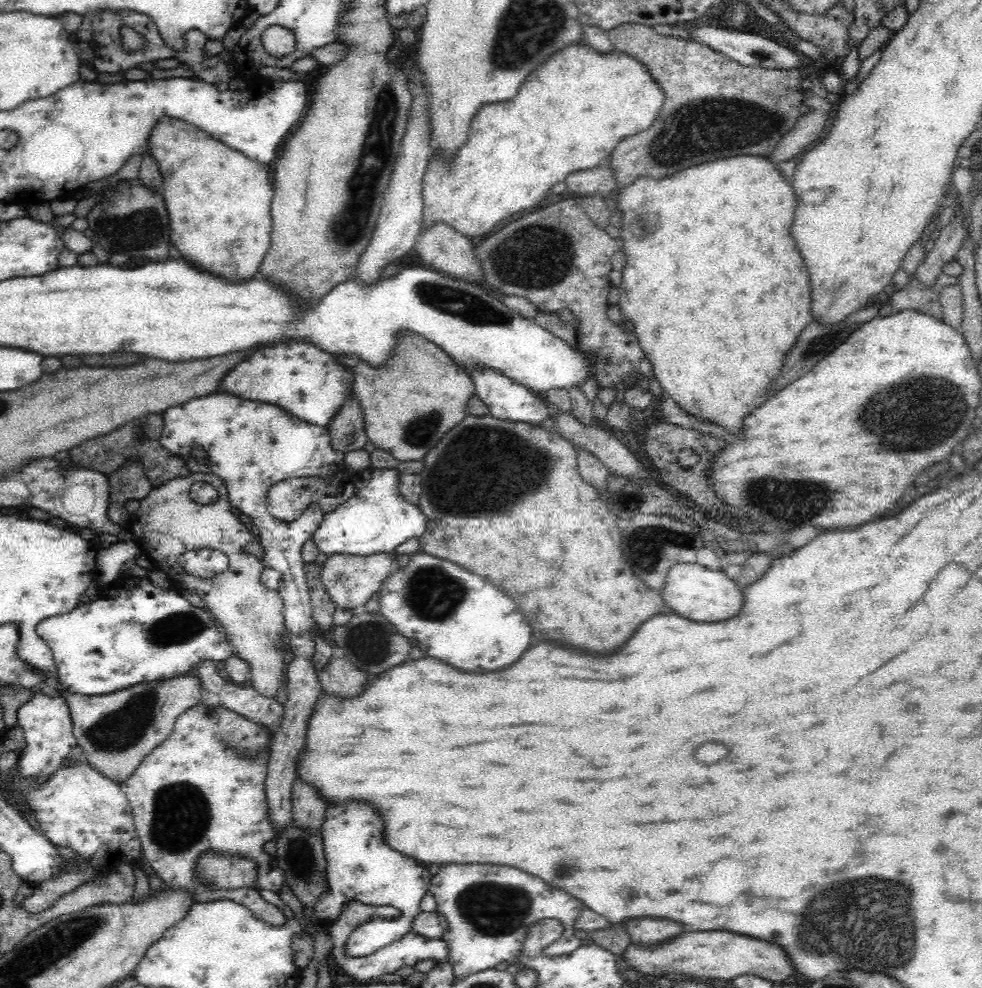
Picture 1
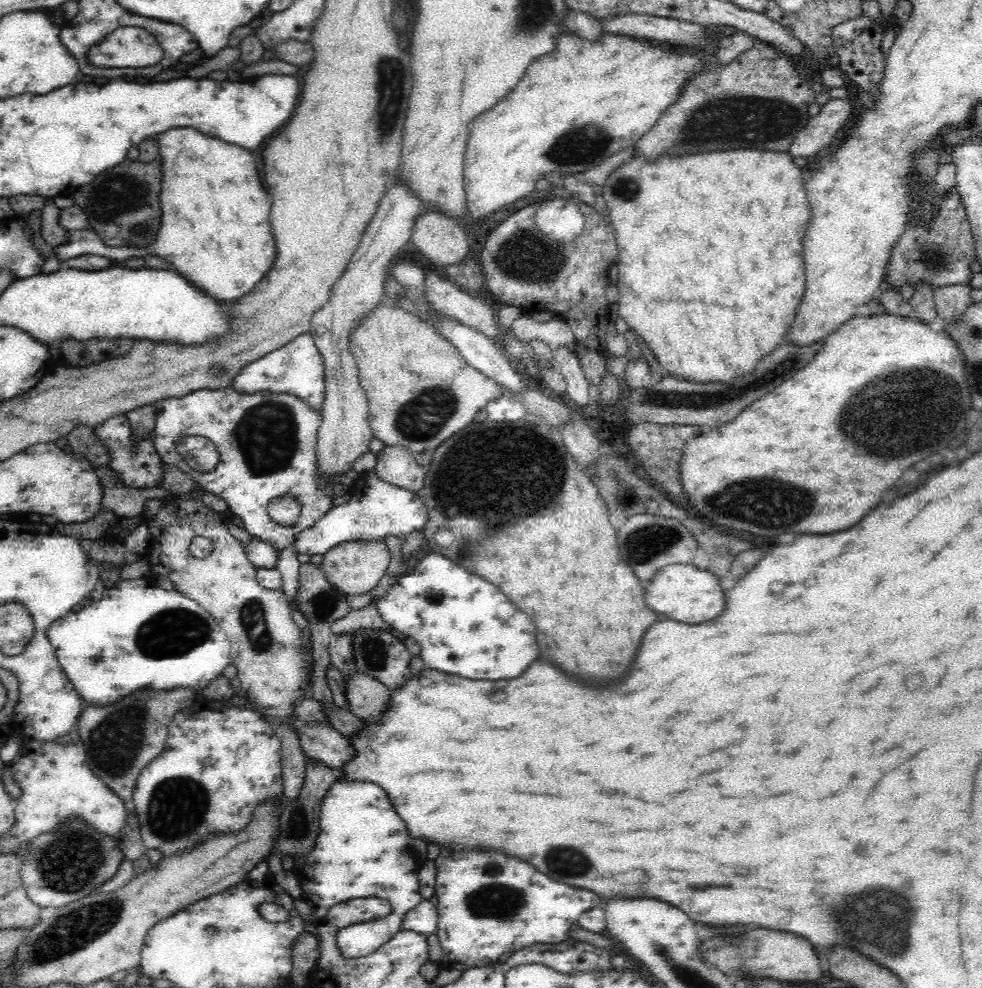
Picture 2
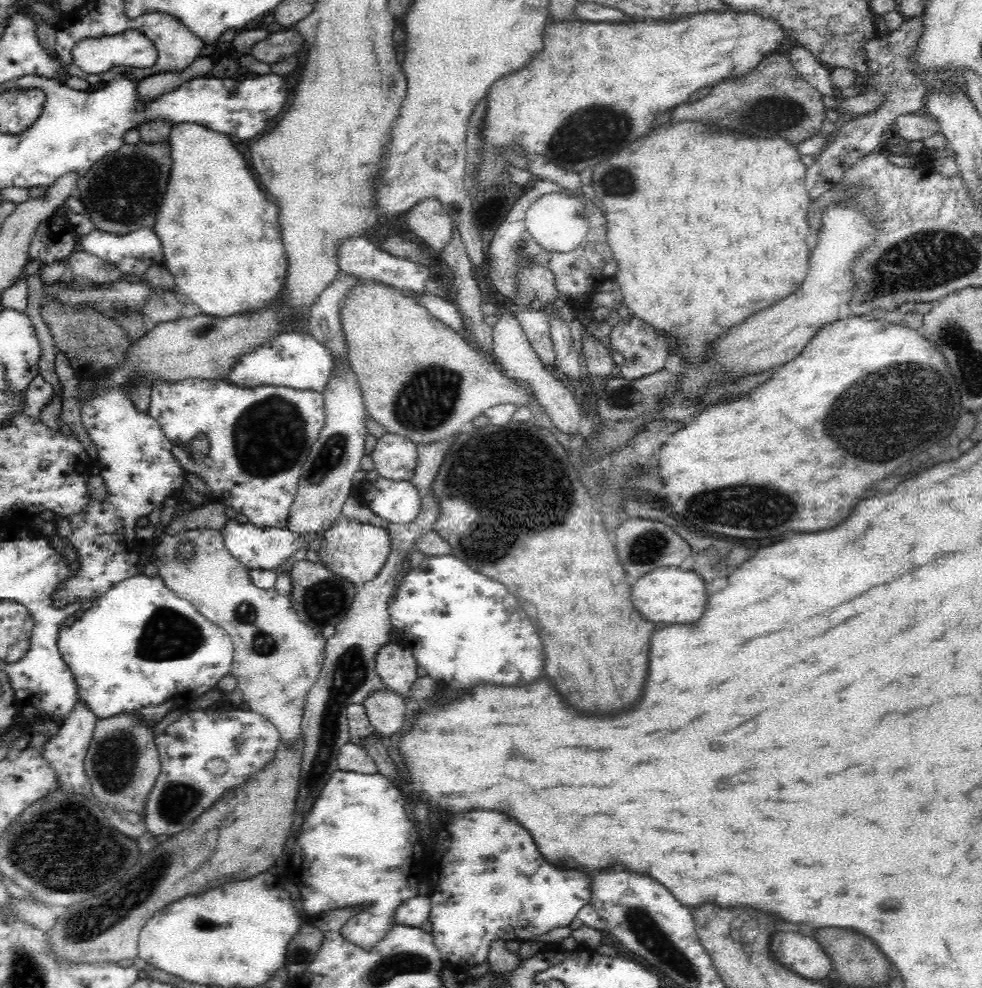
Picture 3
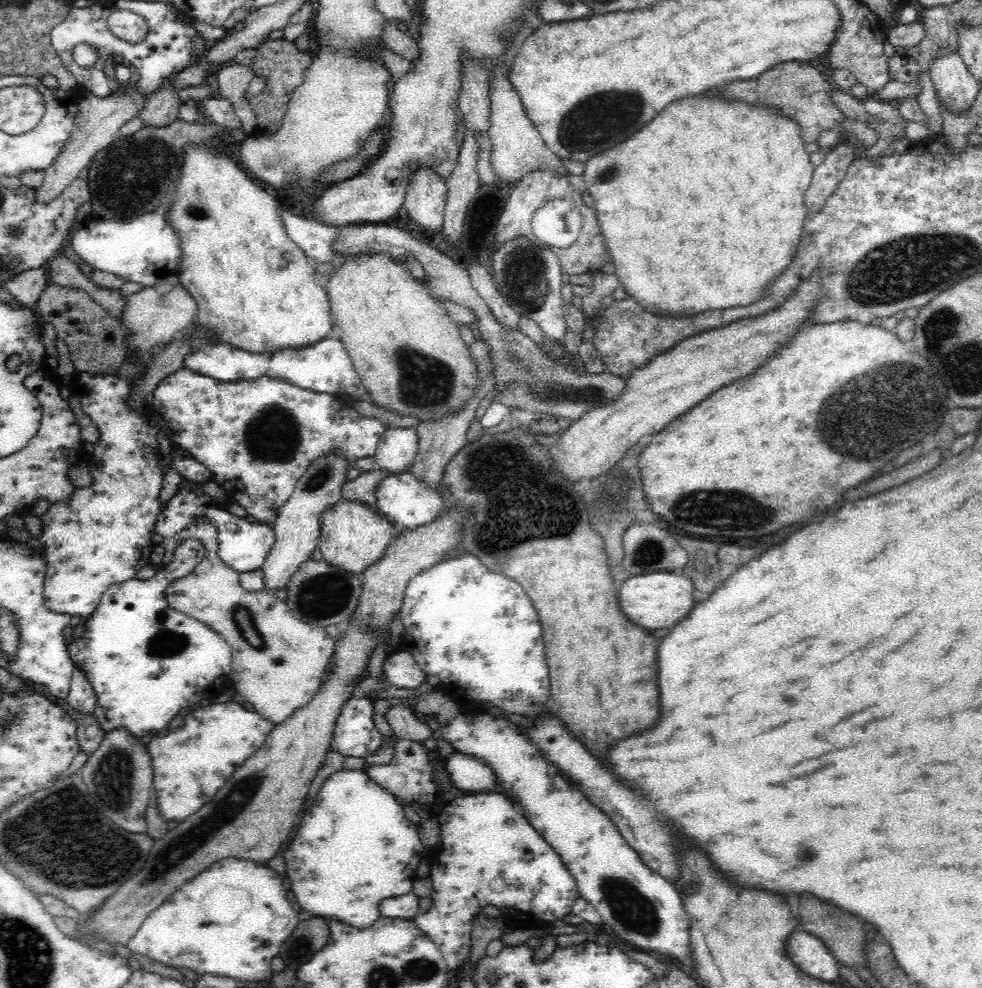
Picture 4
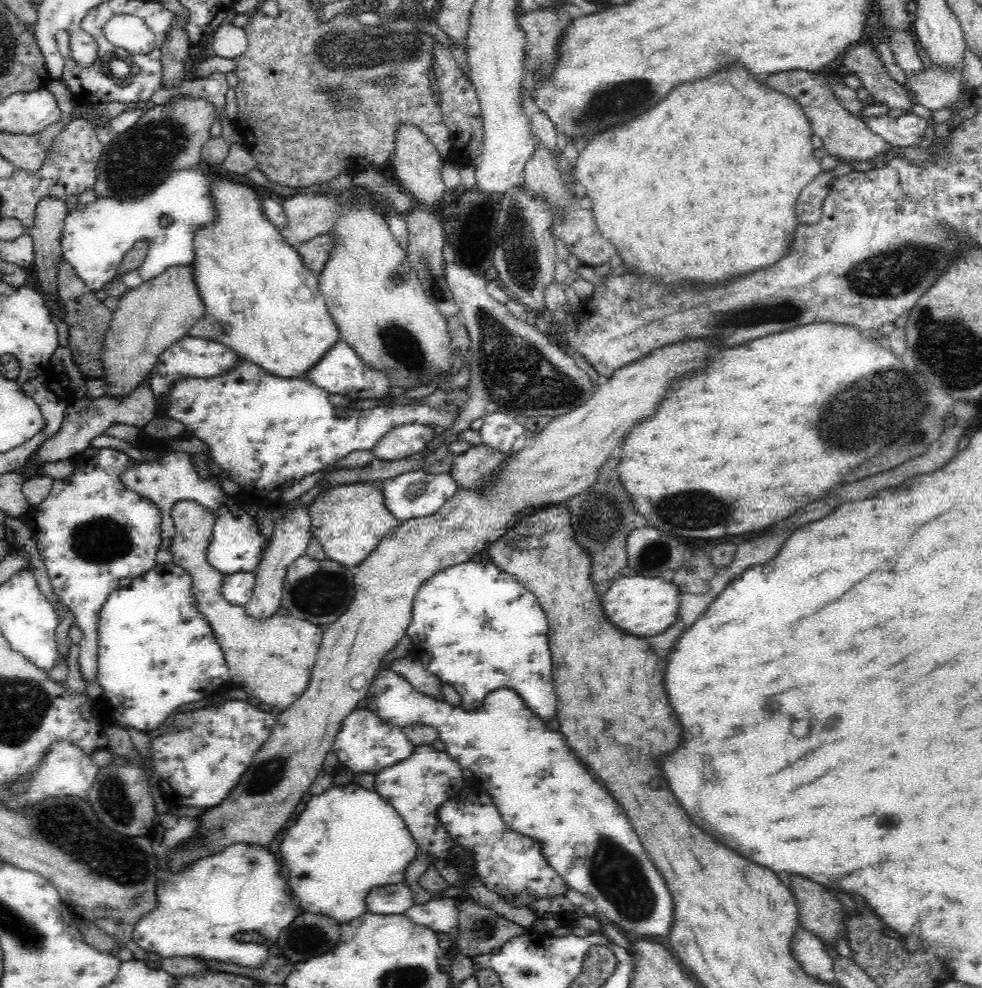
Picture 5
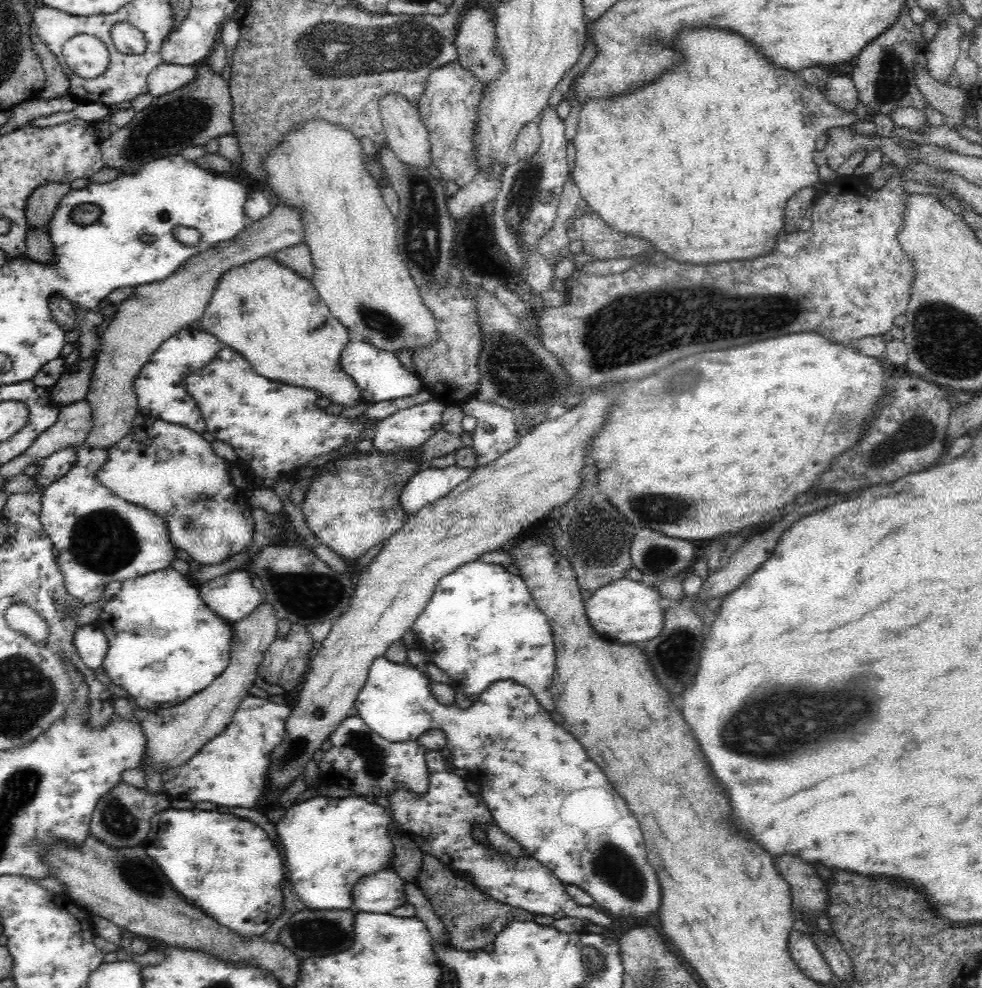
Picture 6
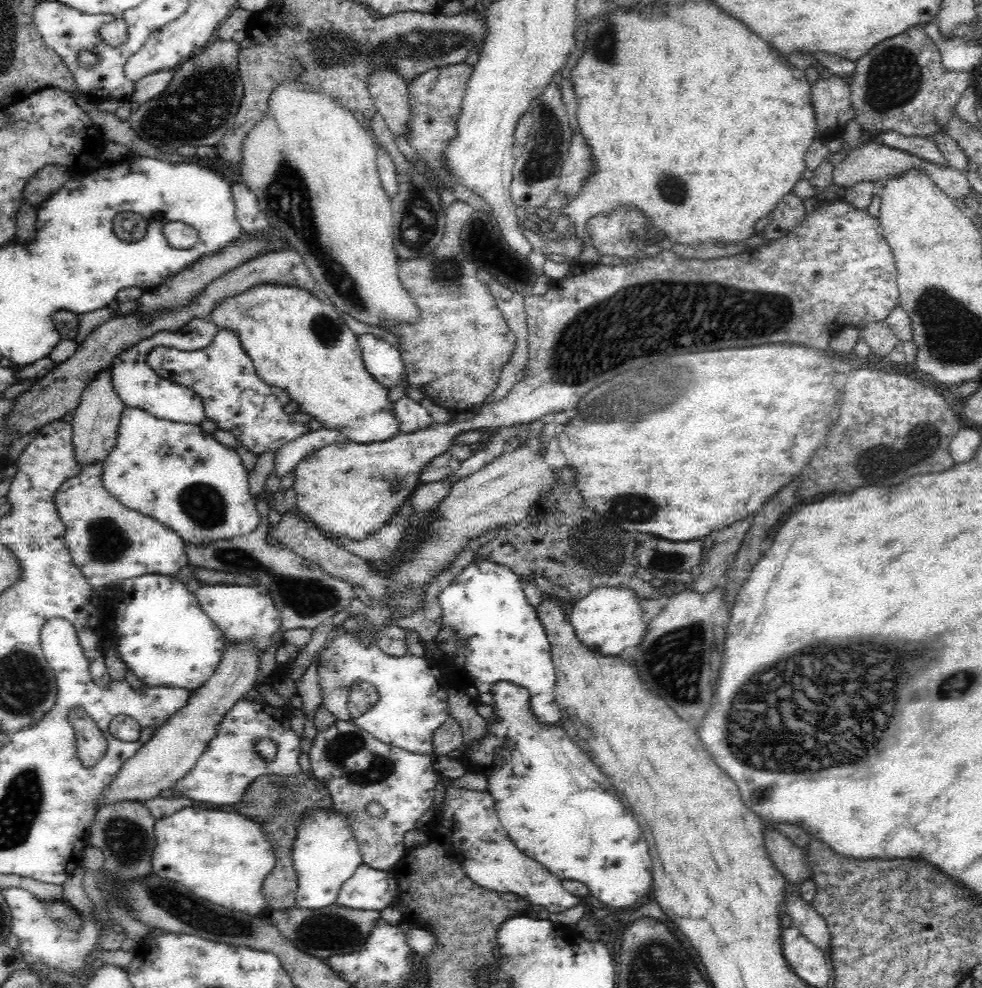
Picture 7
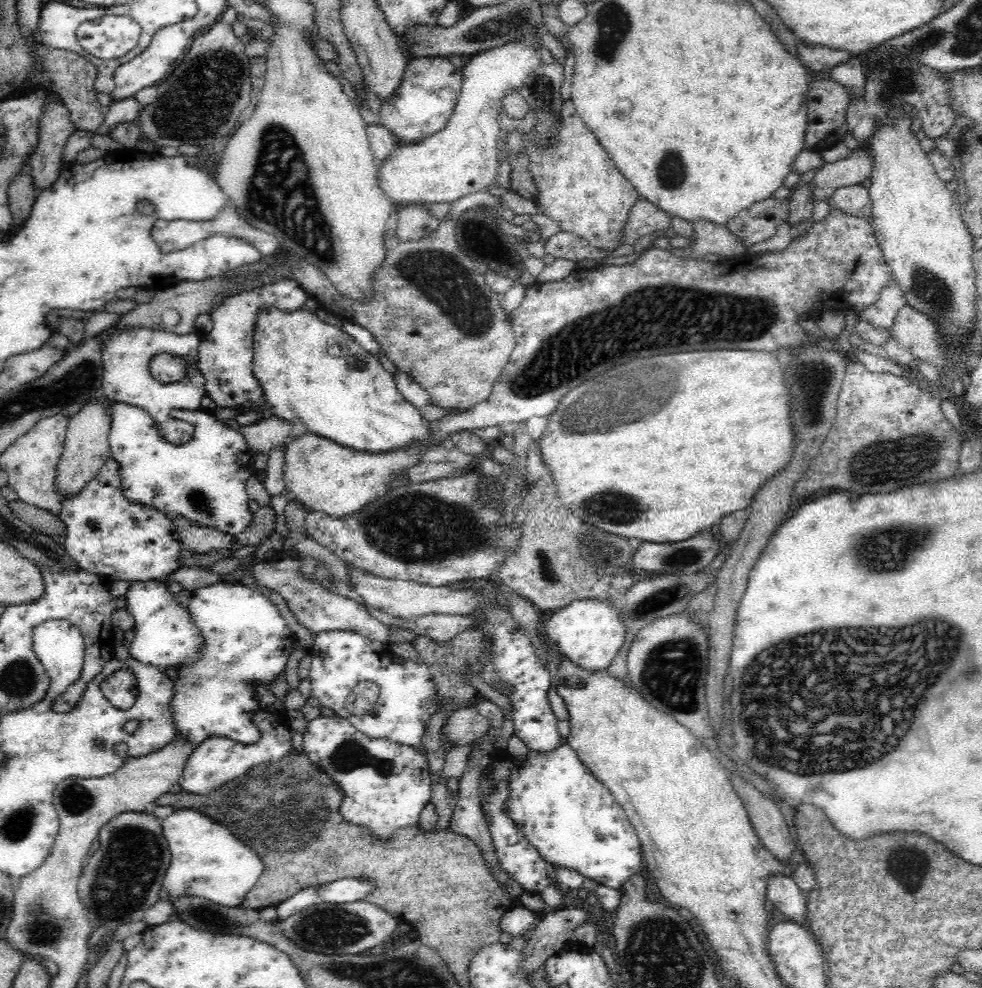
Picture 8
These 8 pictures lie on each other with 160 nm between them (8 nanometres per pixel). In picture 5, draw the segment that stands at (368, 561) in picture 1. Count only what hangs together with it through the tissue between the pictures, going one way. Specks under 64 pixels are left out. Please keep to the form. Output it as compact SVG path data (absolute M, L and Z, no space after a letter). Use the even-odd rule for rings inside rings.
M372 484L346 486L344 504L316 504L309 506L313 536L322 546L326 559L354 570L376 548L378 543L401 522L384 506L382 488Z

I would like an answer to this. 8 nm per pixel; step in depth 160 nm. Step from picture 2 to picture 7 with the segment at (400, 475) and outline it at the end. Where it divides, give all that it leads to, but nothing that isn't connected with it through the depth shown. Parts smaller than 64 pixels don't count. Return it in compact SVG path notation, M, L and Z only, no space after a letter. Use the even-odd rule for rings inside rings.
M402 397L394 404L395 418L399 422L399 434L412 434L418 430L428 430L433 419L430 412L420 403Z

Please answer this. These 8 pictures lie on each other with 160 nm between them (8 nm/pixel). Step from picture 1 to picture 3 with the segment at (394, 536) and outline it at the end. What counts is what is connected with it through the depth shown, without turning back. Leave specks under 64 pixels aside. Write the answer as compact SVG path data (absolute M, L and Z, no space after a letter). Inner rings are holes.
M375 468L366 472L364 480L360 484L360 490L361 505L368 507L376 516L389 522L392 528L410 524L421 511L421 496L414 484L382 478ZM230 519L226 527L221 530L228 553L236 558L236 561L245 564L252 570L276 570L282 563L292 558L296 551L309 550L310 546L315 546L317 543L320 545L326 531L297 534L287 528L257 527L250 523L240 524L235 519Z

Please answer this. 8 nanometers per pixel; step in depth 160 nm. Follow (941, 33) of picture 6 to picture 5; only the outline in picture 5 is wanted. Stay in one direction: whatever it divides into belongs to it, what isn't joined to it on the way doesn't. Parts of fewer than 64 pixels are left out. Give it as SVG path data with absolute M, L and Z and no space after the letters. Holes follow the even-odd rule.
M932 66L916 75L907 75L904 86L912 92L918 104L935 111L953 105L960 92L961 74L945 72Z

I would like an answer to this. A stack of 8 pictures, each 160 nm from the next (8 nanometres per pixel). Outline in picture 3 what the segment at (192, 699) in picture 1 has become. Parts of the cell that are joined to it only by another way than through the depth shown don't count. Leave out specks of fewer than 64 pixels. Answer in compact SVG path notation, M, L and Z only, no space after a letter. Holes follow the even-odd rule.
M121 713L110 718L96 718L84 759L85 773L98 805L116 830L134 840L147 832L144 804L161 770L153 727L154 724L137 714Z

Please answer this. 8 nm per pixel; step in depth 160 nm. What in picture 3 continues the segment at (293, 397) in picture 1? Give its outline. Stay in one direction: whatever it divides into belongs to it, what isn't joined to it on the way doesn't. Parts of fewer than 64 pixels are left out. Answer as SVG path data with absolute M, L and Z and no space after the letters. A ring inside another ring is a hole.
M290 331L242 355L227 374L228 382L239 387L285 386L321 393L335 370L332 352L306 331Z

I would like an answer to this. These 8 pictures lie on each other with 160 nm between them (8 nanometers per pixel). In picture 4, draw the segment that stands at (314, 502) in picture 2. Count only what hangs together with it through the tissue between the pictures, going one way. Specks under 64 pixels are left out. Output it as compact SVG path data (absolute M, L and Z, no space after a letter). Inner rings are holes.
M181 368L176 370L174 374L169 374L166 378L162 378L158 384L156 384L155 390L152 390L152 406L149 414L156 416L164 423L164 430L166 430L166 437L170 438L170 442L175 449L186 451L192 455L200 464L204 464L212 474L212 480L220 486L226 496L230 496L238 506L241 506L246 510L246 514L251 514L255 517L256 522L268 524L274 526L277 519L277 512L281 506L292 496L295 490L295 485L299 482L299 479L303 476L304 470L307 470L308 464L312 460L322 455L328 455L329 453L340 453L347 458L349 464L355 464L356 460L360 458L374 458L378 442L380 442L383 433L385 432L384 426L378 422L377 419L367 418L364 414L362 407L353 407L351 405L342 405L338 402L333 394L320 394L316 391L306 390L302 387L289 383L288 381L282 381L282 379L268 378L266 375L262 375L257 379L242 379L231 382L222 382L216 380L216 378L204 376L193 372L193 370Z

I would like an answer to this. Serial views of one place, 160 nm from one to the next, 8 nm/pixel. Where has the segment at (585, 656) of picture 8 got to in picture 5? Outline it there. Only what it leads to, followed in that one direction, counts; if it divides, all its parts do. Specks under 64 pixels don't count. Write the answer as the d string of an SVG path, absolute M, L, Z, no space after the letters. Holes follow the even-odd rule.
M618 576L601 598L608 620L634 636L654 636L664 632L679 616L679 586L661 577Z

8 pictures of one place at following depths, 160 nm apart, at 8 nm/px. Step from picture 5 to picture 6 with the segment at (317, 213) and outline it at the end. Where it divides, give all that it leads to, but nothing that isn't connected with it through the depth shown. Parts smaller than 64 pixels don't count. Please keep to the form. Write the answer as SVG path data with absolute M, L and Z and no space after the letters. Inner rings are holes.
M273 206L267 218L249 222L232 240L219 242L210 250L191 256L168 278L134 287L134 294L116 305L108 326L100 334L101 344L96 352L89 391L85 396L91 406L94 422L85 449L105 452L129 434L134 420L132 416L139 414L134 388L136 377L165 340L200 320L220 276L234 266L244 265L244 262L304 243L303 223L304 215L293 206Z

